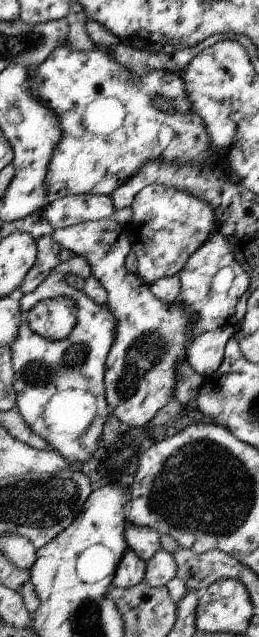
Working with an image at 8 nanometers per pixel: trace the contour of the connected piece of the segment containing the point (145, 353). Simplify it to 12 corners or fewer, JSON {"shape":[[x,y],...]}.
{"shape":[[112,218],[54,229],[107,291],[111,414],[145,426],[194,338],[181,300],[127,271]]}

